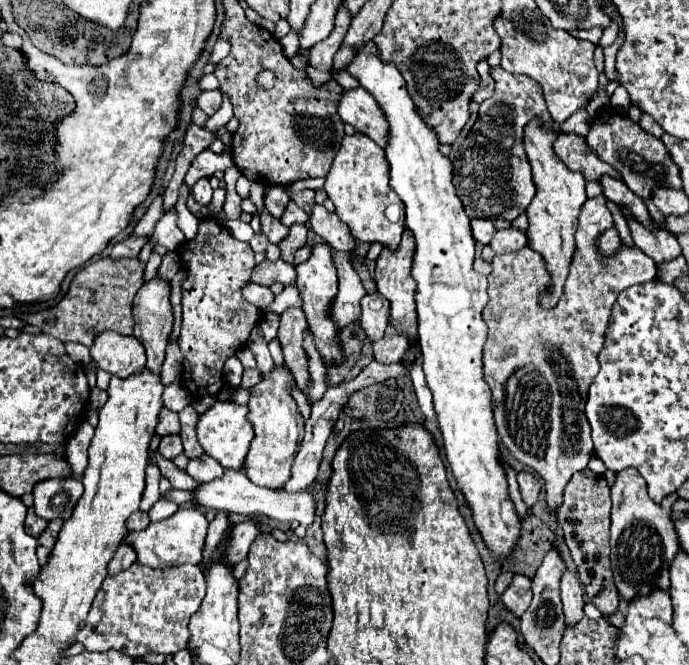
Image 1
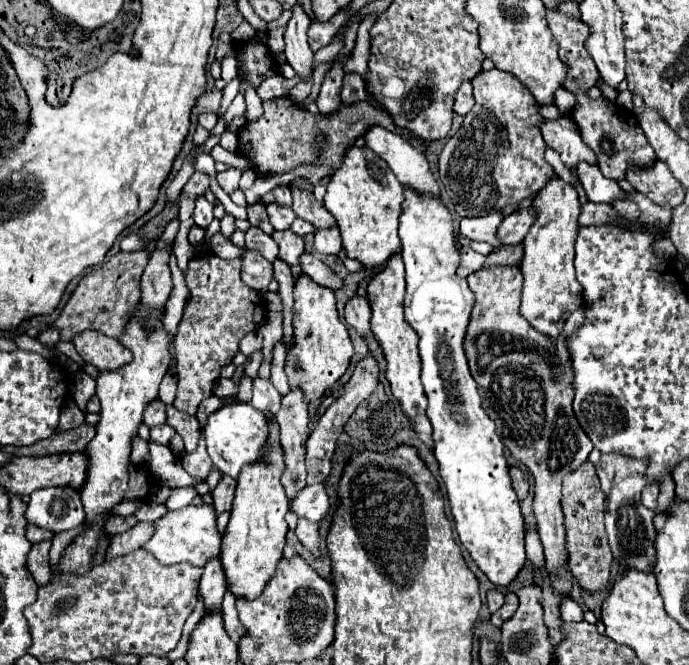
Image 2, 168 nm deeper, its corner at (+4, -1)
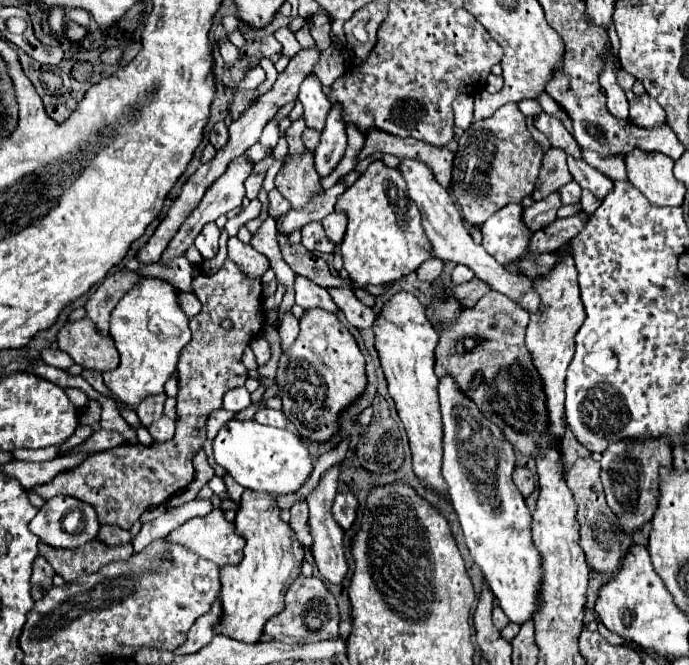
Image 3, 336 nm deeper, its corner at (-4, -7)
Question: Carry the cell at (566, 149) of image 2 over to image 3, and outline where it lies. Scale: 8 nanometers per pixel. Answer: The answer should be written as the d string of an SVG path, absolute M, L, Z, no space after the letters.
M542 113L540 117L534 119L534 125L540 133L544 133L548 137L548 141L558 147L558 149L564 149L568 155L572 155L574 159L582 159L582 149L580 145L576 143L576 139L572 137L572 133L552 115L548 113Z

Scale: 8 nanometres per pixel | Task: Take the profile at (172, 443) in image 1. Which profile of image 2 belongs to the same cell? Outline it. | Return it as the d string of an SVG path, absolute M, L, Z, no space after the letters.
M168 423L150 429L150 437L152 437L152 441L156 441L156 443L160 443L160 445L168 445L170 439L174 437L174 433L176 433L176 431L174 431Z

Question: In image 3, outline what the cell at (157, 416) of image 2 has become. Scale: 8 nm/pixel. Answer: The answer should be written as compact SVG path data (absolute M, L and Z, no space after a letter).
M160 393L160 395L152 395L152 397L144 399L144 403L140 403L140 407L136 409L136 415L140 417L142 425L148 427L164 415L164 401L166 401L166 393Z

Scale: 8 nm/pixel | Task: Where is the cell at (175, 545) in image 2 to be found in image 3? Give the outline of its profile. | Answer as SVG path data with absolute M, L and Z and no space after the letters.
M212 509L204 517L186 521L176 531L172 531L166 541L182 545L188 551L216 563L218 567L240 561L244 549L244 539L236 535L234 523L226 521L220 509Z

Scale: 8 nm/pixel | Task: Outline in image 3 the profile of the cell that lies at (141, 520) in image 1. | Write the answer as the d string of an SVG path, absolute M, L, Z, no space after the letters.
M102 525L98 539L108 543L108 545L124 545L124 543L130 543L132 535L130 535L128 529L122 529L122 527L116 527L116 525Z

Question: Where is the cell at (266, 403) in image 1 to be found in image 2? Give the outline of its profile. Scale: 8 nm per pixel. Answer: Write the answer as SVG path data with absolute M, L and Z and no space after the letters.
M276 421L270 423L270 439L268 439L268 445L264 447L264 453L268 457L266 463L246 465L240 471L236 495L234 495L232 511L230 511L230 523L222 537L220 561L226 575L228 591L232 591L236 599L260 597L260 593L264 591L264 585L272 579L286 545L288 525L284 521L284 515L288 511L290 501L280 485L280 475L284 473L284 459L282 459Z

